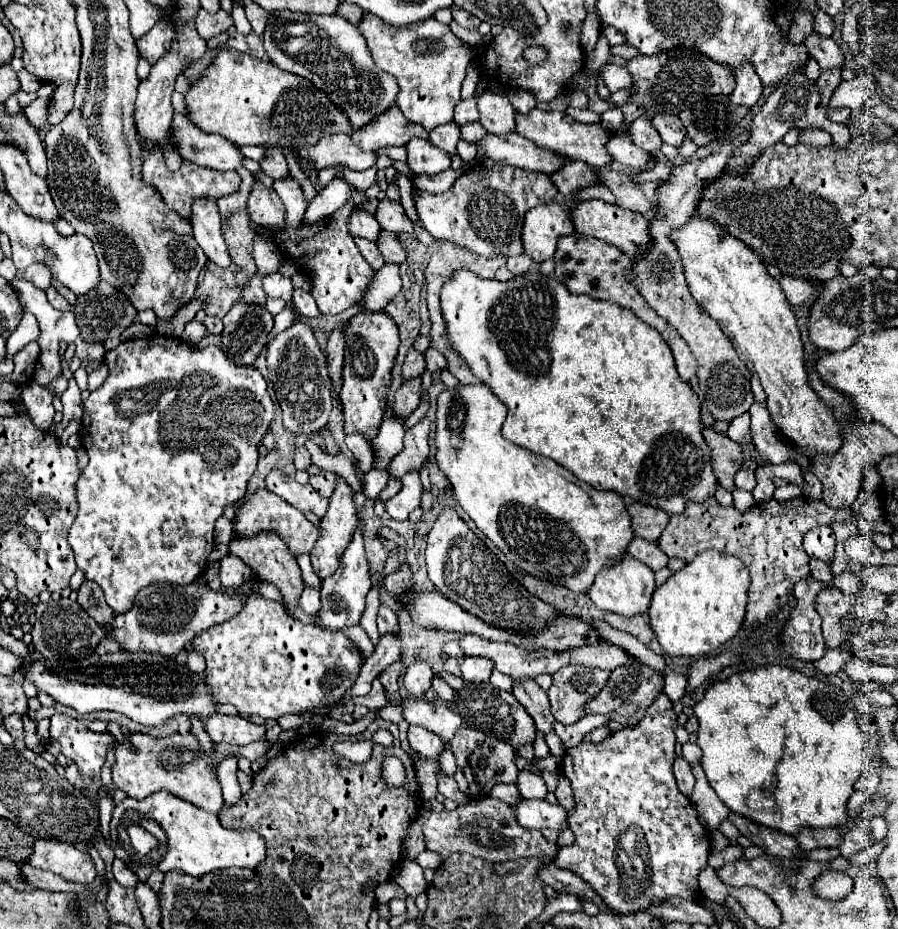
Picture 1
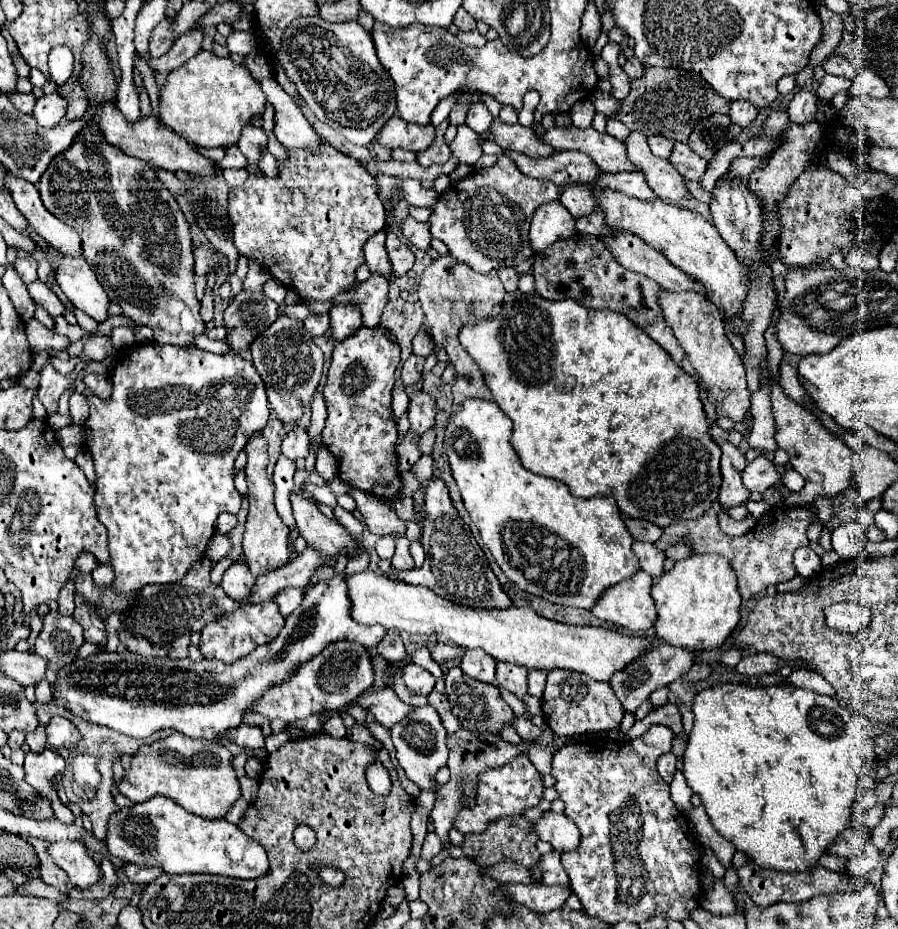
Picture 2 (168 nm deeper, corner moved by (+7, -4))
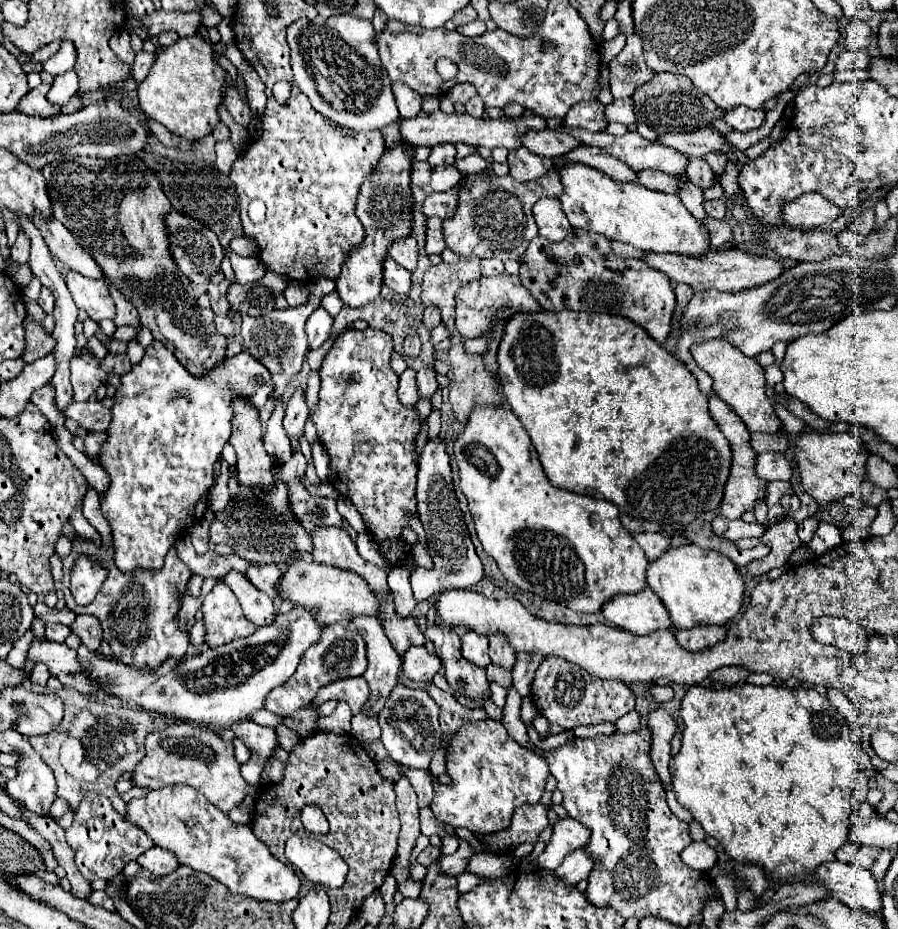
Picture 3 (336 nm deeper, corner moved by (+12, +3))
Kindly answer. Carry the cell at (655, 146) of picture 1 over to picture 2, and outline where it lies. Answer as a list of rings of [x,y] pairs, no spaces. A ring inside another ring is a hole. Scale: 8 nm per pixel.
[[[652,135],[652,137],[648,137],[648,147],[650,147],[650,151],[656,157],[668,159],[668,155],[672,151],[672,141],[666,139],[666,137],[662,137],[662,135]]]

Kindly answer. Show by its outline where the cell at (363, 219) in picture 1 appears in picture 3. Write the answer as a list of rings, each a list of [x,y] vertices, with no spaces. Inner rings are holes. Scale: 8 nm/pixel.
[[[385,260],[383,264],[383,276],[385,276],[385,286],[393,288],[397,294],[409,294],[411,290],[411,272],[403,270],[395,260]]]

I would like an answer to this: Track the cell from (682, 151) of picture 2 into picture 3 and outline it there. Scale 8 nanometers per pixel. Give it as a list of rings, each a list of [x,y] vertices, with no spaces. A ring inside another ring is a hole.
[[[691,158],[691,164],[687,166],[687,178],[699,188],[711,188],[715,184],[715,174],[703,158]]]

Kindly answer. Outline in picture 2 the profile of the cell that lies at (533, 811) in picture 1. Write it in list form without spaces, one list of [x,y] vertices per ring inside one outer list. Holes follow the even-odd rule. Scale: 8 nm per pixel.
[[[546,811],[538,821],[534,821],[532,829],[542,841],[548,841],[558,851],[576,849],[580,839],[580,831],[576,831],[576,825],[564,813]]]

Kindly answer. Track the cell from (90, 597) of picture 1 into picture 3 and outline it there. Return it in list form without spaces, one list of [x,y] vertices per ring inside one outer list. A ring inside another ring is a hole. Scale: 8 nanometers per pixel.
[[[77,616],[75,622],[69,626],[73,634],[81,638],[81,642],[91,650],[97,652],[101,644],[101,624],[95,616]]]

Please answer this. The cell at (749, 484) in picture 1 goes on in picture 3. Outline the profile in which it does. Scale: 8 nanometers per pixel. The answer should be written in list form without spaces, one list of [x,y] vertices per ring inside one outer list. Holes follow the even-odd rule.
[[[763,452],[763,454],[759,454],[755,468],[757,468],[759,478],[763,478],[767,482],[773,482],[773,480],[789,482],[791,474],[793,474],[791,462],[781,452]]]

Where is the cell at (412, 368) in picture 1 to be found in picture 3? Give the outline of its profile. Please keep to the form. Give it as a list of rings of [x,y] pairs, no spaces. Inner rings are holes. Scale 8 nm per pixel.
[[[427,306],[427,308],[425,308],[425,314],[423,314],[423,326],[425,326],[427,330],[433,330],[439,322],[441,322],[439,308],[437,308],[437,306]]]

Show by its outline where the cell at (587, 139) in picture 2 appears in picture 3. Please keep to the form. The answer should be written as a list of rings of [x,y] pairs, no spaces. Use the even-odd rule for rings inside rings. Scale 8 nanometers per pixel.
[[[561,128],[563,132],[575,132],[579,140],[583,140],[585,146],[597,146],[605,152],[611,152],[615,158],[631,164],[635,170],[647,170],[655,168],[665,174],[685,174],[689,156],[681,154],[669,146],[649,142],[639,136],[639,132],[627,132],[625,136],[611,136],[605,132],[587,132],[587,130],[571,130],[571,128]]]

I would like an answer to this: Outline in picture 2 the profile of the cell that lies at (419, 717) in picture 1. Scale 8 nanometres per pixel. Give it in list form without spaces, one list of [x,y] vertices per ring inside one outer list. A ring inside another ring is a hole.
[[[386,687],[384,691],[378,693],[364,693],[360,695],[360,705],[368,711],[374,713],[374,717],[386,727],[390,729],[392,725],[400,723],[410,711],[414,711],[412,705],[404,703],[392,687]]]

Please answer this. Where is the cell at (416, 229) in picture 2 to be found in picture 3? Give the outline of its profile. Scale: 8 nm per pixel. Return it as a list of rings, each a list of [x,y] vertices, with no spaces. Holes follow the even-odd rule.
[[[427,218],[427,254],[441,254],[445,250],[443,238],[443,220],[441,218]]]

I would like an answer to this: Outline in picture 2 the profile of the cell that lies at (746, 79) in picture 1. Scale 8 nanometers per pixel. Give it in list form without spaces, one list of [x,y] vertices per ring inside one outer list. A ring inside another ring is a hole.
[[[736,99],[736,101],[732,101],[728,115],[730,115],[732,123],[738,123],[740,127],[746,127],[758,115],[758,109],[746,99]]]

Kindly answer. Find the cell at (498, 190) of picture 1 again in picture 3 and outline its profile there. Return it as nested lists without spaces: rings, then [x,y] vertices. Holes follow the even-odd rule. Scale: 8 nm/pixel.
[[[555,170],[547,172],[533,182],[517,182],[509,174],[495,176],[495,180],[481,174],[467,176],[467,188],[459,194],[459,206],[453,218],[443,220],[443,234],[447,248],[465,258],[499,258],[519,260],[527,250],[527,244],[537,236],[537,224],[531,208],[541,198],[557,198],[561,192],[559,176]]]

